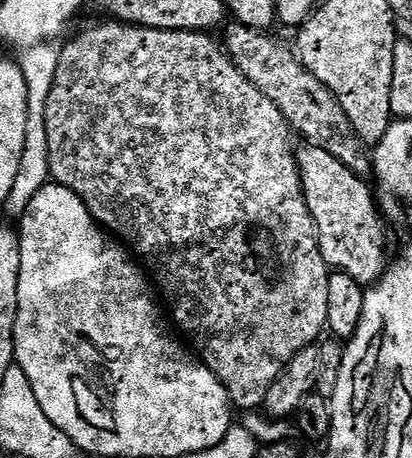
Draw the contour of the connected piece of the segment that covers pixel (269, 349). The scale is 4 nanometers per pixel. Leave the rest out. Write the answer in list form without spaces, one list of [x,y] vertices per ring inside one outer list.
[[[104,21],[98,26],[87,27],[66,46],[60,47],[59,68],[55,68],[51,96],[47,96],[50,179],[60,186],[71,188],[71,192],[75,192],[75,196],[87,204],[91,216],[101,227],[110,235],[119,236],[120,241],[128,244],[132,253],[146,267],[153,266],[152,277],[159,294],[161,289],[160,297],[169,301],[169,310],[173,313],[178,328],[189,337],[188,345],[223,384],[229,393],[230,403],[241,410],[249,410],[252,406],[260,407],[267,396],[267,388],[275,384],[289,361],[303,352],[303,348],[314,345],[327,330],[327,280],[331,268],[321,255],[317,229],[301,187],[301,173],[297,167],[295,145],[293,146],[294,131],[283,112],[279,112],[279,108],[275,108],[275,104],[271,104],[271,100],[267,100],[267,96],[263,96],[263,92],[259,92],[259,88],[255,88],[255,84],[251,84],[251,80],[247,80],[239,68],[235,68],[222,43],[218,39],[216,42],[208,33],[152,30],[129,26],[125,22]]]

